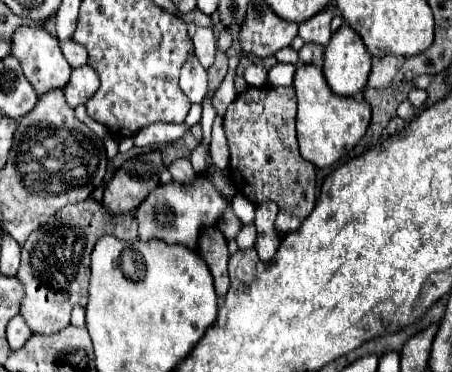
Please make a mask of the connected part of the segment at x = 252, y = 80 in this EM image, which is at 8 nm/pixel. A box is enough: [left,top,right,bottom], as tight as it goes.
[245,63,267,87]

